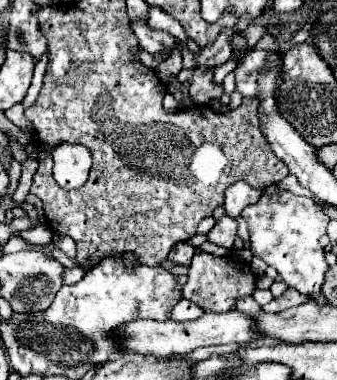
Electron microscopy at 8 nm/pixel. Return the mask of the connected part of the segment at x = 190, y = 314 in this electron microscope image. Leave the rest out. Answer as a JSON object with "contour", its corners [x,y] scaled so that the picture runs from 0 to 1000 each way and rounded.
{"contour":[[[540,784],[540,789],[516,805],[516,816],[510,816],[504,837],[510,837],[516,847],[546,847],[546,842],[576,842],[576,837],[593,837],[599,826],[605,826],[605,816],[599,816],[593,805],[582,805],[576,795],[564,795],[564,789]]]}

